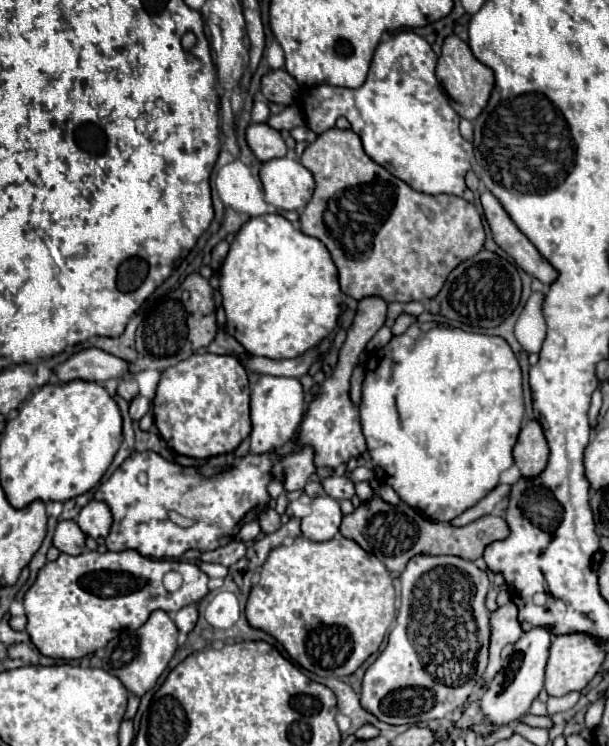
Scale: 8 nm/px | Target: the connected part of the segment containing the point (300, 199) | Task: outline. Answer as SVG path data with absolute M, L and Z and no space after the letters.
M275 158L259 172L265 200L279 210L303 210L313 196L313 174L297 160Z

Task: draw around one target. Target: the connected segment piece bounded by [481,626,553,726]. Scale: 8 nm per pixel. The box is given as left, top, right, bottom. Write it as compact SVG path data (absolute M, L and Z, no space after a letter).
M537 626L529 632L525 632L515 644L511 656L503 660L501 672L495 676L495 680L489 684L489 690L485 692L481 700L481 710L485 712L487 720L495 726L505 726L509 722L517 722L531 706L531 702L537 698L537 694L543 688L543 676L545 666L549 658L549 646L551 646L553 632L547 626Z

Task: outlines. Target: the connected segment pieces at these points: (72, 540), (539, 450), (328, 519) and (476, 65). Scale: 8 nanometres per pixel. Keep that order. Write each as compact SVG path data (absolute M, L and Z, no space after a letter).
M61 520L53 534L53 544L65 554L83 554L85 552L85 534L73 520Z
M535 418L521 428L517 444L513 448L513 458L525 478L535 478L545 470L549 448L543 436L543 428Z
M319 496L311 502L311 514L301 520L301 532L305 538L315 542L331 540L339 532L341 524L341 508L339 502L331 496Z
M455 34L447 36L445 42L443 42L443 50L441 50L441 56L439 56L439 62L437 62L437 78L439 78L441 86L445 88L455 112L461 118L467 118L467 120L475 120L483 112L483 108L487 106L489 94L491 94L491 90L495 86L493 70L487 68L485 64L481 64L473 56L469 44L463 42Z

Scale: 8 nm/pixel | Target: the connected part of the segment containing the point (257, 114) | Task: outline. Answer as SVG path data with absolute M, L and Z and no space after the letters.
M255 102L253 112L251 112L251 120L253 120L255 124L261 124L261 122L265 122L267 118L269 118L269 108L267 108L267 104Z

